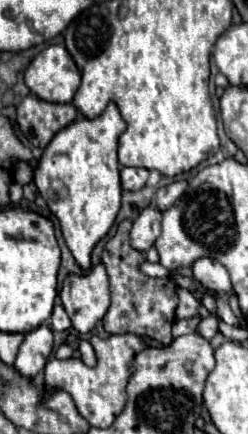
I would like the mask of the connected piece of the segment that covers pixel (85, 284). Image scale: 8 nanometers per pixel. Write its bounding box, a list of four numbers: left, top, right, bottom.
[60,264,110,334]

